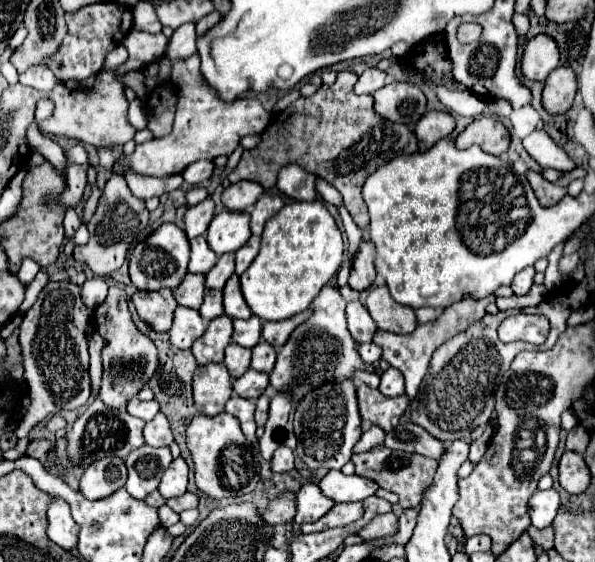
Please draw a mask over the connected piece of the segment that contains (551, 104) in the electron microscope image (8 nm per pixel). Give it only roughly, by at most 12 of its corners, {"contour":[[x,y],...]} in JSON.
{"contour":[[570,66],[550,72],[542,106],[564,114],[576,96],[576,74]]}

